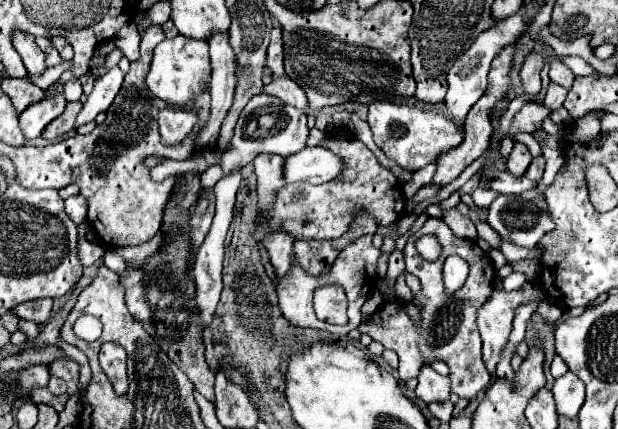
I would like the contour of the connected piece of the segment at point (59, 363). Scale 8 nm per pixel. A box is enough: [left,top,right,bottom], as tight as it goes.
[49,358,79,394]

